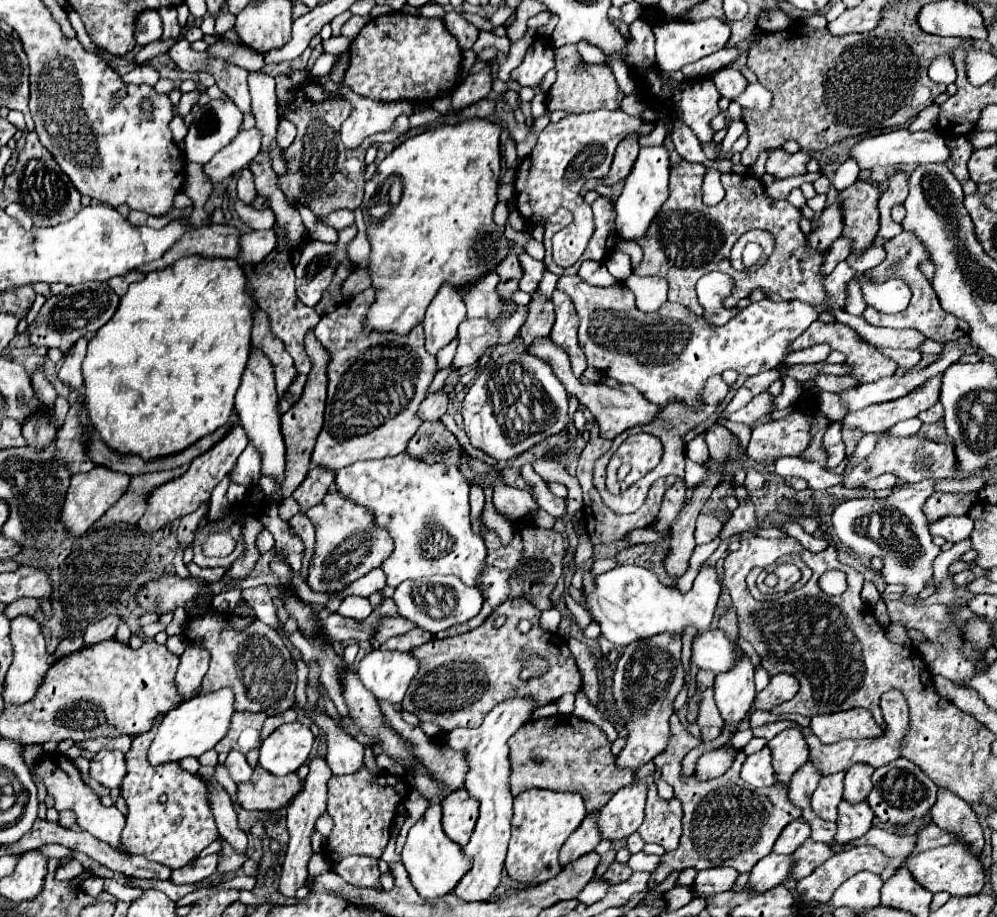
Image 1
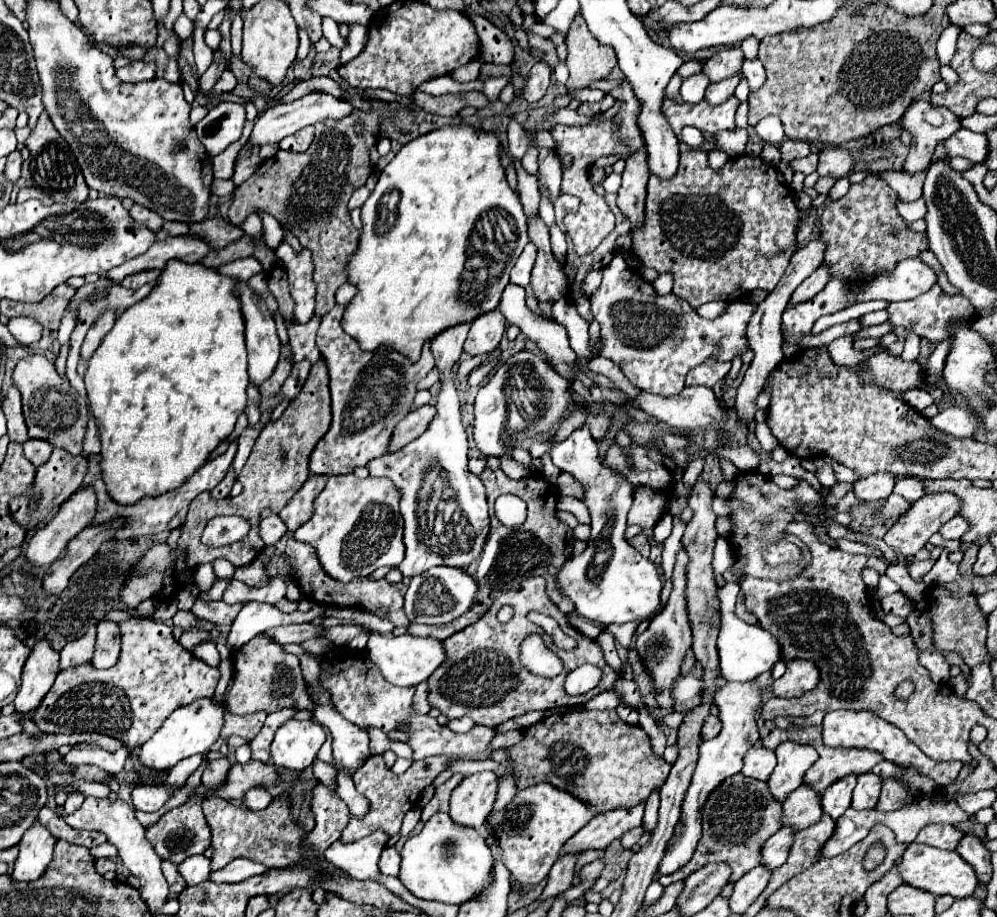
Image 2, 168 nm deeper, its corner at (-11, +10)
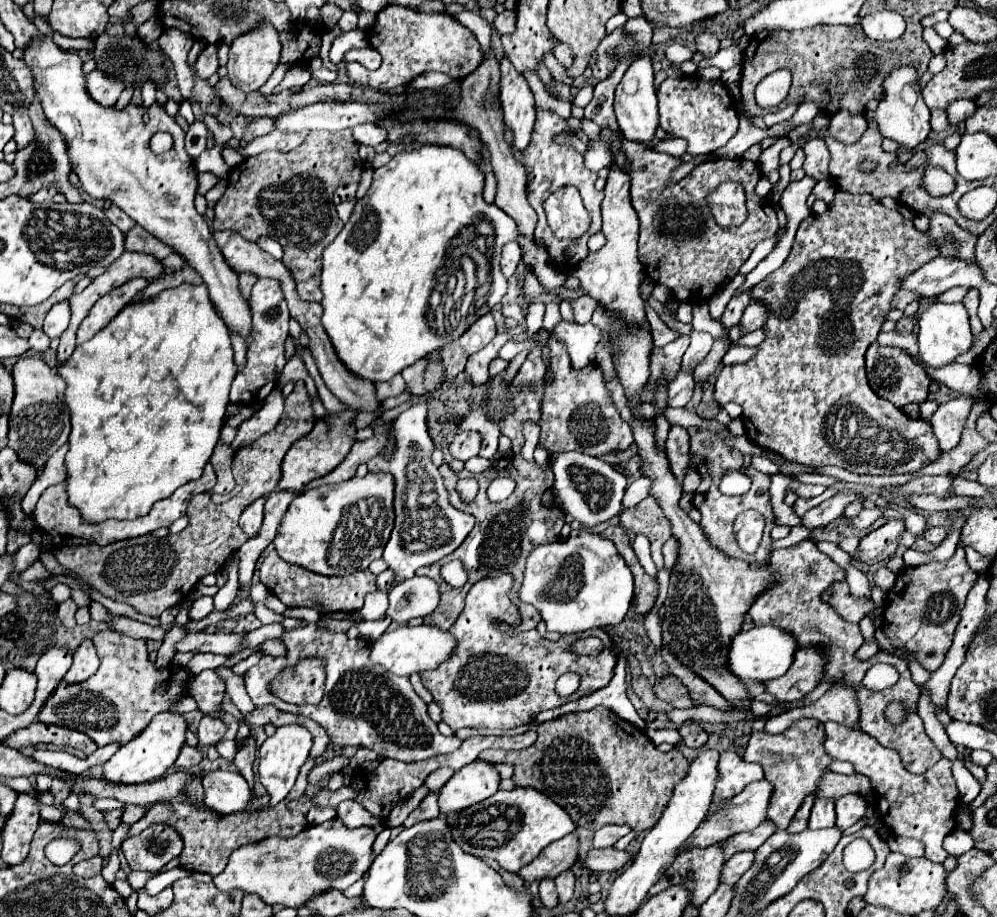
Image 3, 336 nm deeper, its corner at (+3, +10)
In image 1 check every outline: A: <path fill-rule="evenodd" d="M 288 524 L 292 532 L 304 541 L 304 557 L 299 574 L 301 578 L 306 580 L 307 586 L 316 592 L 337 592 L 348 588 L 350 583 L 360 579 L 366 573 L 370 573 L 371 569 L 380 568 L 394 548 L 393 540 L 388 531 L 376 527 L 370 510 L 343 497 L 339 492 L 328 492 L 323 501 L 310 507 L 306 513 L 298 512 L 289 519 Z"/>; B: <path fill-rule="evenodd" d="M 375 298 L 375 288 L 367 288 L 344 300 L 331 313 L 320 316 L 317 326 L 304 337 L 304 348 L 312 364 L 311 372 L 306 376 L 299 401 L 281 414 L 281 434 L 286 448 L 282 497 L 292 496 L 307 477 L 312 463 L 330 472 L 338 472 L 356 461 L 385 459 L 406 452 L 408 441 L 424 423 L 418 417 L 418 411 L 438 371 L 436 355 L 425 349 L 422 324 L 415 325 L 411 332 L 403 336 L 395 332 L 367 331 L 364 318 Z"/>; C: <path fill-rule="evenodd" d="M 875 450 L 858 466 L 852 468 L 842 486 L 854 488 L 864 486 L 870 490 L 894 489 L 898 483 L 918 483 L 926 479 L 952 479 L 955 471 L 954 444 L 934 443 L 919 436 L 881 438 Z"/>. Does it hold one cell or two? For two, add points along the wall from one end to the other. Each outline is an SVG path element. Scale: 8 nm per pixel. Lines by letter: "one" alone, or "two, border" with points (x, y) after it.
A: two, border (306, 513), (306, 517), (314, 526), (315, 534), (313, 552), (307, 568), (306, 579)
B: two, border (314, 328), (314, 337), (327, 351), (329, 360), (323, 424), (311, 450), (313, 462)
C: two, border (899, 482), (891, 473), (885, 472), (874, 476), (863, 485)

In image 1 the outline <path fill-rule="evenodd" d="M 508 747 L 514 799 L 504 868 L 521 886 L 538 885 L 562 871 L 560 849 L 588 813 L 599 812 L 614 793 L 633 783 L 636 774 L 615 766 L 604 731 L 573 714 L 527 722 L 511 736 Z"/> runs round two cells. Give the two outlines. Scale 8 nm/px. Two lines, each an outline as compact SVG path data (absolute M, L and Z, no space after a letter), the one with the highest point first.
M557 714L527 722L508 742L510 791L516 796L531 788L581 793L588 813L600 811L619 789L636 778L630 769L615 766L610 741L599 727L573 714Z
M531 788L514 796L512 810L511 836L504 861L508 876L521 886L538 885L557 876L563 869L559 861L561 847L588 815L581 793Z

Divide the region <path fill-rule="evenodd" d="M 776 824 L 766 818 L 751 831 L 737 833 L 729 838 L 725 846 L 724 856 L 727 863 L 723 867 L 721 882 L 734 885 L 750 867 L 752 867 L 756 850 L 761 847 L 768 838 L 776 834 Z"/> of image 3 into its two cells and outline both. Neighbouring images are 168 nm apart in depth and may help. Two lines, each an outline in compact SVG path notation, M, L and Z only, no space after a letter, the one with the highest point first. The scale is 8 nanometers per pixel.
M766 818L751 831L737 833L729 838L725 846L724 856L730 859L737 851L751 850L756 851L761 847L768 838L776 834L776 824L771 819Z
M737 851L730 859L727 859L727 863L723 867L721 882L728 883L728 885L736 884L740 877L752 867L755 858L756 851Z

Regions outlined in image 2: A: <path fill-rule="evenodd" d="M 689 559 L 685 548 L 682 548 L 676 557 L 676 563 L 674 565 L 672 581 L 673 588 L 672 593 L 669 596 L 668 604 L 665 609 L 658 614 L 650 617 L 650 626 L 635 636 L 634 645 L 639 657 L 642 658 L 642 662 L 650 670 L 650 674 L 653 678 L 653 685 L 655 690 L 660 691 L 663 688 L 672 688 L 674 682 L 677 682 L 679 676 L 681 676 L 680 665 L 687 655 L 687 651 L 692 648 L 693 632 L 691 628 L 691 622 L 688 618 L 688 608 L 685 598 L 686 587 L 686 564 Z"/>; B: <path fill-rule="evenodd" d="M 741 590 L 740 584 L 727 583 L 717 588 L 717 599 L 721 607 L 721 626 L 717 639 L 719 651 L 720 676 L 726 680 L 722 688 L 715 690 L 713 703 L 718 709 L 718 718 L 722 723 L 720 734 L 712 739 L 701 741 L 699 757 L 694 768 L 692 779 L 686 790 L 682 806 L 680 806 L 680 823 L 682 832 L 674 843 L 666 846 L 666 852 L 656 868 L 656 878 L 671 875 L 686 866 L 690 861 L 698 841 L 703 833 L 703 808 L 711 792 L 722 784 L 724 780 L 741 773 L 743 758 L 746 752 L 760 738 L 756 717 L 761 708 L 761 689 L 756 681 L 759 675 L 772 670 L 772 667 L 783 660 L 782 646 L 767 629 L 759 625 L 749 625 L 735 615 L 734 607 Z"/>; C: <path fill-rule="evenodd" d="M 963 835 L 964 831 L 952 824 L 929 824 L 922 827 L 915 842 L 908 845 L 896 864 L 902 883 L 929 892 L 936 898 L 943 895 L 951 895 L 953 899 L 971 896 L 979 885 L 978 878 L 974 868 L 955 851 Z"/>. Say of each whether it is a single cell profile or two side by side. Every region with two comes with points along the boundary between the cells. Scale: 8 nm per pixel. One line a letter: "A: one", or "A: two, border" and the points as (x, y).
A: one
B: two, border (755, 680), (751, 679), (744, 682), (726, 681)
C: two, border (915, 842), (935, 846), (954, 851)

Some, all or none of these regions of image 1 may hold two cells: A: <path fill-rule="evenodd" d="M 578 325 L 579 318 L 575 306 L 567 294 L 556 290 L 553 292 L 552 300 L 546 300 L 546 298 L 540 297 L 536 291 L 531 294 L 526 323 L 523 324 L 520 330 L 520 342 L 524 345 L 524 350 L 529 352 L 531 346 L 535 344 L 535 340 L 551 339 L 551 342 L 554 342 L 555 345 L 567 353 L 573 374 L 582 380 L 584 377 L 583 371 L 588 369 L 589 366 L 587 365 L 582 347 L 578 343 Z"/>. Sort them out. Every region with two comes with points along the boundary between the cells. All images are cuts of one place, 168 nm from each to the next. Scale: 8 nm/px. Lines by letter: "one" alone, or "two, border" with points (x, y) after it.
A: two, border (552, 300), (555, 318), (548, 337)

